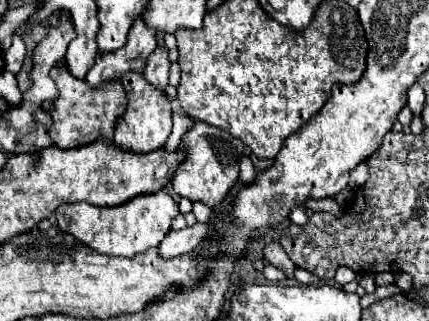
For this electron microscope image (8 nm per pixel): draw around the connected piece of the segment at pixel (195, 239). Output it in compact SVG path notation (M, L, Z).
M195 222L193 226L187 226L177 232L171 230L169 236L165 236L165 240L159 244L159 254L163 258L175 258L187 254L193 248L197 248L203 240L207 240L211 232L213 232L211 224L201 224L201 222Z

